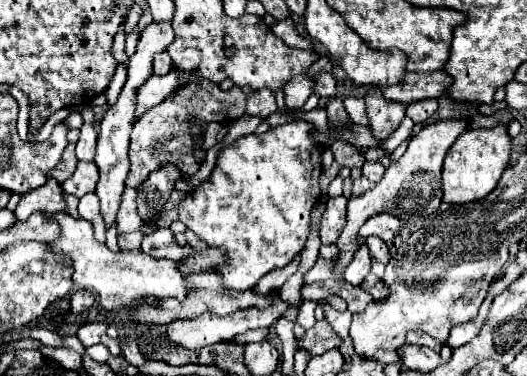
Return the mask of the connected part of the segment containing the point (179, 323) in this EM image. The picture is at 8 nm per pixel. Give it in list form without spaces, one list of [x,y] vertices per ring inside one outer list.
[[[273,297],[273,303],[267,309],[257,309],[257,307],[249,307],[249,309],[241,309],[237,313],[219,317],[219,315],[211,315],[211,313],[203,313],[199,317],[191,317],[191,319],[177,319],[173,323],[167,325],[167,333],[165,337],[173,343],[173,345],[181,345],[185,349],[201,349],[205,345],[213,345],[219,341],[229,341],[235,339],[235,335],[245,333],[249,329],[261,329],[261,327],[269,327],[273,325],[281,313],[285,313],[285,309],[289,309],[289,303]]]

